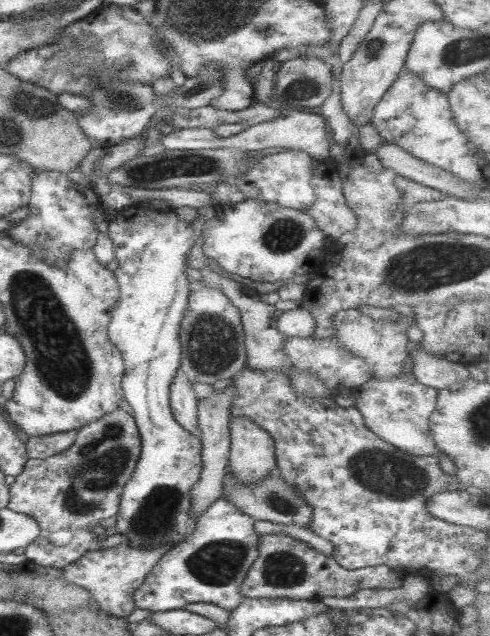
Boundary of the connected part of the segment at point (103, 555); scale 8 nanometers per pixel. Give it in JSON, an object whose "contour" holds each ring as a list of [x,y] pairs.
{"contour":[[[123,542],[119,546],[108,549],[86,552],[76,562],[61,569],[61,579],[87,590],[97,604],[99,612],[110,616],[126,617],[133,610],[134,590],[144,582],[144,577],[152,570],[152,566],[157,564],[165,552],[168,552],[173,546],[162,545],[156,549],[138,549],[127,546],[126,542]]]}

